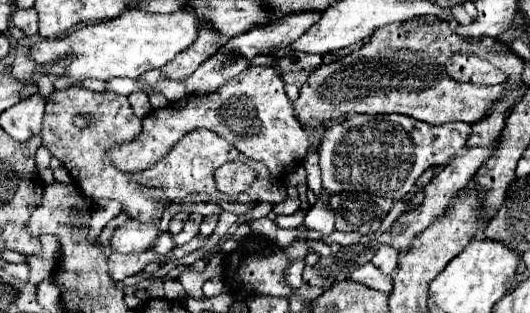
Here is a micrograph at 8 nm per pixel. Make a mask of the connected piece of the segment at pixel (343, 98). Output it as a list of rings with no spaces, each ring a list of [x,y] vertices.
[[[412,20],[412,22],[406,22],[404,26],[390,24],[390,26],[378,28],[372,34],[370,42],[366,42],[360,50],[350,52],[346,58],[342,58],[338,62],[316,68],[312,72],[312,76],[306,80],[306,84],[300,88],[300,96],[299,88],[294,85],[285,85],[285,91],[289,99],[294,102],[292,108],[296,112],[298,122],[304,126],[310,126],[310,128],[318,128],[326,120],[336,120],[336,118],[342,118],[344,114],[392,114],[392,112],[412,116],[412,118],[428,122],[428,124],[446,124],[446,122],[454,122],[454,120],[472,124],[488,114],[488,108],[492,106],[492,102],[504,90],[508,90],[510,84],[478,86],[478,84],[470,84],[470,82],[452,80],[446,74],[444,66],[446,66],[446,60],[450,58],[450,54],[454,52],[454,46],[460,46],[458,50],[464,50],[464,52],[466,52],[466,48],[478,50],[480,54],[496,52],[496,50],[510,50],[506,44],[492,40],[492,38],[458,40],[458,34],[454,30],[450,30],[450,24],[446,24],[446,22],[426,24],[420,20]]]

